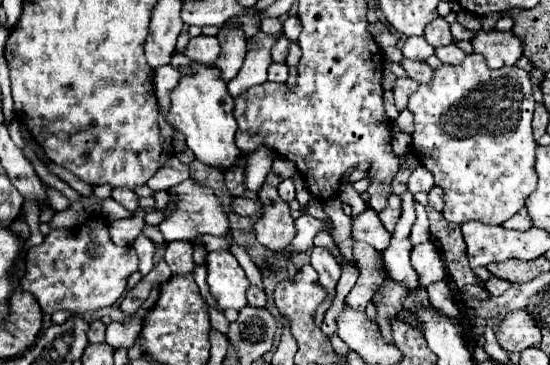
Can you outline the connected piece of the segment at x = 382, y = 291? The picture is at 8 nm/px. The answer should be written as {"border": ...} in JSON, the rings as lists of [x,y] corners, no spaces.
{"border":[[[386,280],[372,298],[372,302],[376,304],[376,312],[378,312],[376,322],[380,326],[382,336],[388,342],[392,342],[392,320],[402,310],[402,300],[404,298],[406,298],[404,288],[400,288],[398,284],[392,284],[392,280]]]}

